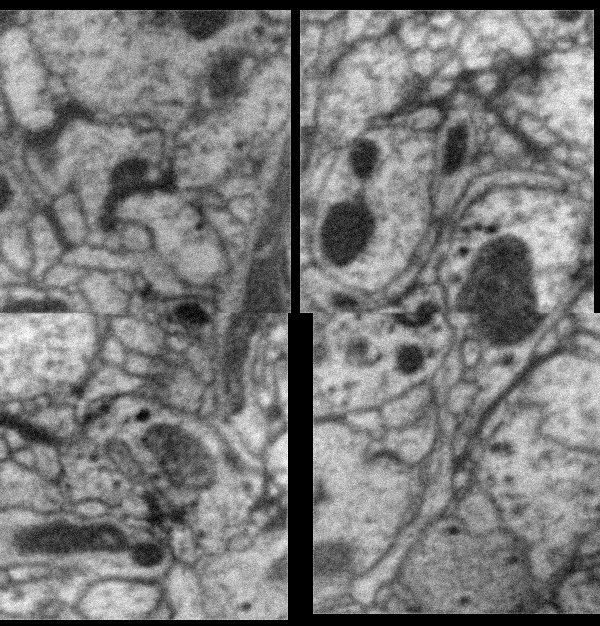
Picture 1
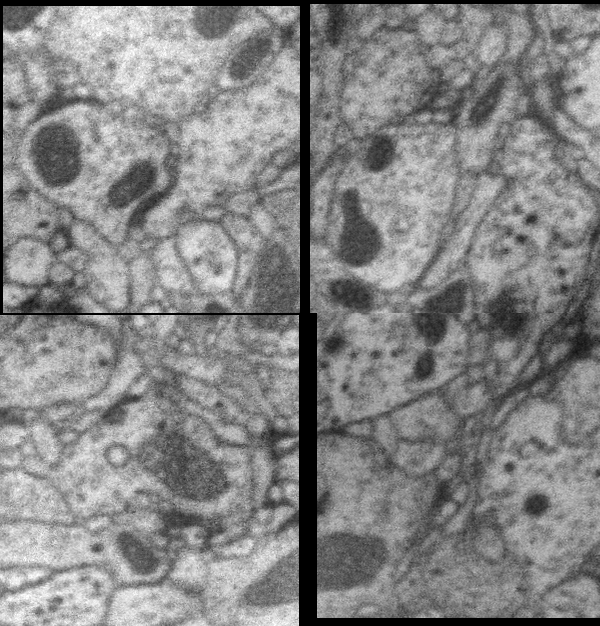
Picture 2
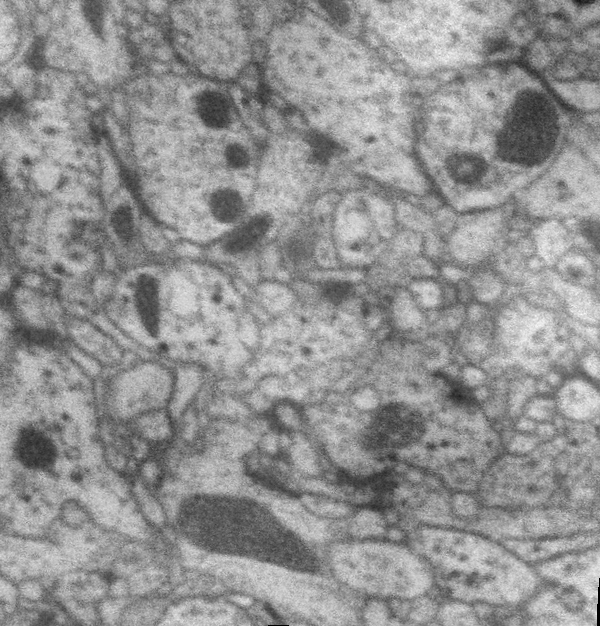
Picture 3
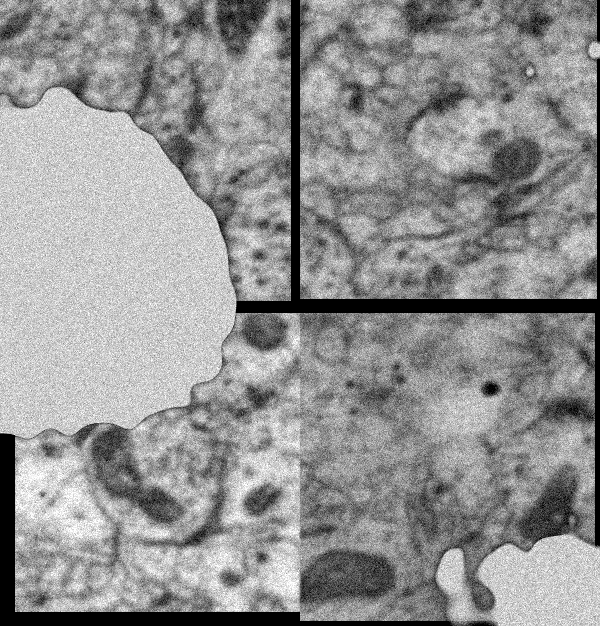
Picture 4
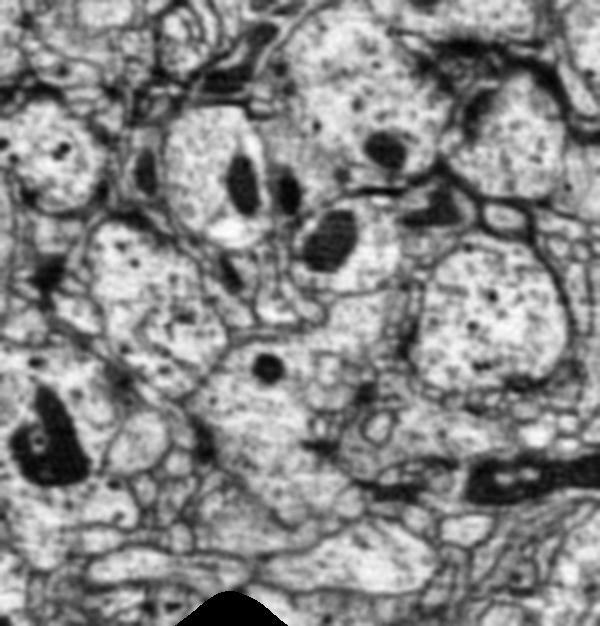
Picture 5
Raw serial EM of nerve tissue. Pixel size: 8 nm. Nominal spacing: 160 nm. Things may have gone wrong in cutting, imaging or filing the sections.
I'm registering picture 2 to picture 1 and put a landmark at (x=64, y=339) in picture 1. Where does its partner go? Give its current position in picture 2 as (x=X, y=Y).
(x=74, y=346)

